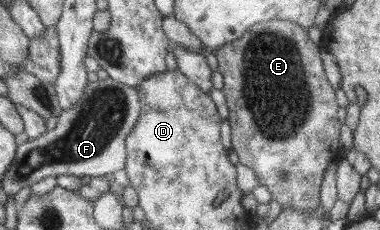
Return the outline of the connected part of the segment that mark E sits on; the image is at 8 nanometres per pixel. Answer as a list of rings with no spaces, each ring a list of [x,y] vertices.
[[[274,19],[251,26],[249,30],[245,31],[245,34],[243,34],[241,38],[220,46],[216,55],[219,72],[224,78],[224,87],[222,91],[226,96],[226,106],[229,109],[228,120],[232,134],[231,150],[237,152],[241,164],[249,166],[249,168],[253,170],[260,184],[267,186],[272,198],[282,206],[282,209],[287,209],[289,206],[292,206],[292,208],[297,209],[297,211],[307,211],[307,213],[311,213],[311,211],[318,212],[317,206],[320,204],[320,188],[323,175],[328,169],[328,166],[335,160],[340,159],[344,152],[342,145],[340,145],[338,141],[339,130],[342,124],[339,122],[339,119],[337,119],[339,110],[335,90],[331,87],[325,76],[323,63],[321,62],[321,56],[319,55],[320,48],[320,46],[316,45],[309,38],[306,28],[290,21]]]

